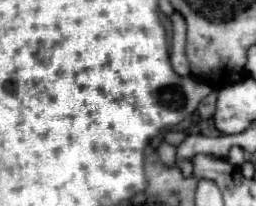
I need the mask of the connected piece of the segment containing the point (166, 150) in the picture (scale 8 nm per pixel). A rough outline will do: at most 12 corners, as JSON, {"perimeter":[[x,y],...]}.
{"perimeter":[[161,142],[157,146],[161,162],[171,166],[177,148]]}

